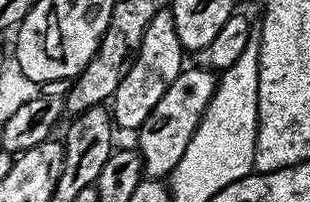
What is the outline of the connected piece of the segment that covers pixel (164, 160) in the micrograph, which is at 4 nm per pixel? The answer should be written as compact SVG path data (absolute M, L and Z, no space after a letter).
M183 69L182 74L168 84L168 92L160 96L156 108L148 112L148 120L144 120L142 127L136 131L136 149L142 158L142 168L147 178L165 179L176 168L176 164L180 164L180 156L184 156L184 148L188 148L188 140L192 140L192 132L196 132L202 114L218 87L215 71L193 69Z

